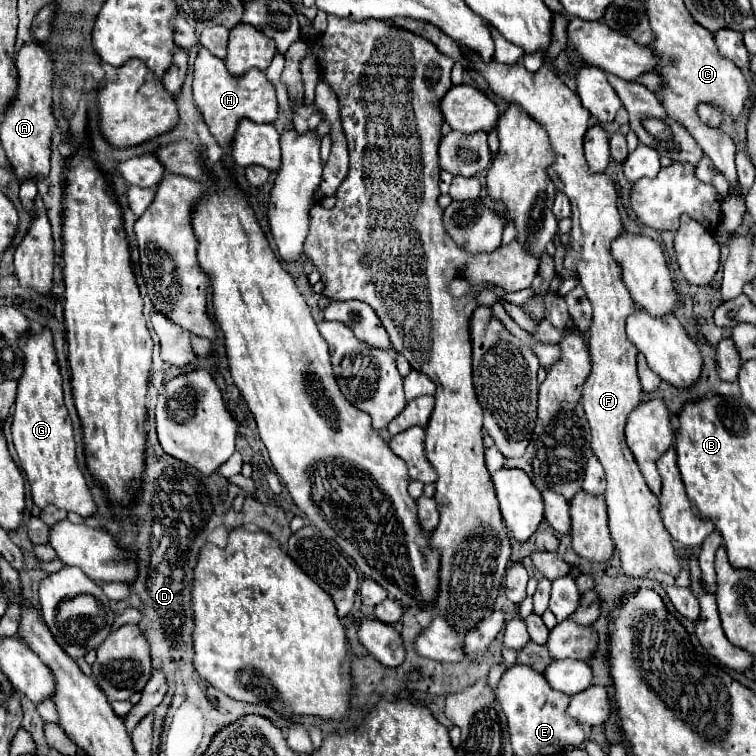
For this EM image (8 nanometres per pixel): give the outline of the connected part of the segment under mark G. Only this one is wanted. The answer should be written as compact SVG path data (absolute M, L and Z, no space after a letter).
M46 330L42 334L26 334L20 340L20 348L24 352L24 374L18 380L12 442L18 452L22 470L26 472L26 478L30 482L34 504L40 508L54 504L56 508L76 512L82 518L94 516L96 504L92 500L84 474L76 464L74 430L64 406L62 376L52 336Z

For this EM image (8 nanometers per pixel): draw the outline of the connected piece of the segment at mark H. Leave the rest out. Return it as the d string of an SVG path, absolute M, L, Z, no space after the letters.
M200 48L198 58L194 64L194 104L202 114L210 134L218 140L222 148L232 144L236 134L238 122L248 118L252 122L266 122L272 124L278 118L278 102L274 86L268 82L266 74L260 70L250 70L244 78L236 78L226 70L224 60L216 58L210 50Z

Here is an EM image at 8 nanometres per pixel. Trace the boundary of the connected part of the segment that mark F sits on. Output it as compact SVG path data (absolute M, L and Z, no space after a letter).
M468 54L476 62L476 70L486 78L490 88L506 102L516 102L528 114L536 118L548 130L552 148L556 150L556 162L552 164L550 178L558 192L564 192L572 204L572 238L564 266L574 268L580 276L580 284L592 304L592 324L588 330L588 346L592 358L592 370L582 390L582 404L590 426L590 448L600 460L606 474L606 506L610 536L622 560L622 570L628 576L642 576L646 570L660 568L672 576L680 572L682 558L672 546L672 538L660 520L658 498L648 490L648 484L626 444L624 426L628 414L642 402L642 386L636 374L638 348L626 338L626 318L638 310L626 284L622 280L622 268L612 258L610 244L624 232L622 218L618 212L618 196L614 180L604 172L590 172L582 140L588 130L590 114L582 108L576 92L562 84L550 64L544 64L536 74L530 74L519 64L482 62L478 56Z

